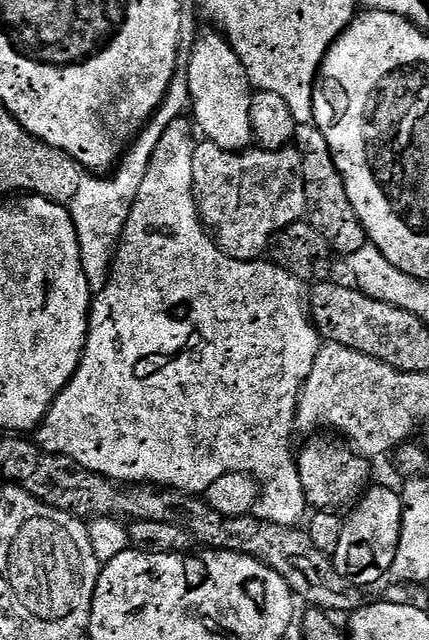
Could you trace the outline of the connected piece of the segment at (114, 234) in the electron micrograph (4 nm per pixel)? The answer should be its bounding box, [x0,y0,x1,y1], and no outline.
[70,74,190,292]

